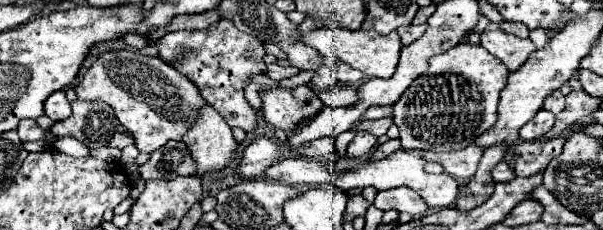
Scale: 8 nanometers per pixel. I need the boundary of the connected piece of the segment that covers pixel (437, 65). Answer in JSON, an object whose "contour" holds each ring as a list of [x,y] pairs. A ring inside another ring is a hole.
{"contour":[[[461,42],[453,50],[433,56],[429,60],[427,74],[413,80],[401,100],[393,104],[393,122],[401,132],[401,144],[405,148],[433,152],[467,148],[479,134],[495,124],[497,102],[507,76],[509,70],[501,60],[489,54],[483,46],[469,42]]]}

